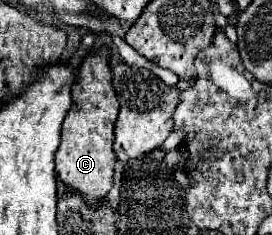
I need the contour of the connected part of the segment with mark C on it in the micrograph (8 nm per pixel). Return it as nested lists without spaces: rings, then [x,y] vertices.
[[[102,50],[102,54],[94,54],[88,56],[80,70],[78,70],[78,78],[76,84],[72,86],[72,108],[64,118],[62,124],[62,144],[56,152],[56,176],[58,180],[66,186],[66,192],[78,192],[78,196],[86,202],[86,206],[100,206],[102,198],[110,192],[112,188],[112,172],[114,172],[114,164],[116,164],[116,154],[112,150],[112,142],[114,142],[114,120],[118,116],[118,100],[112,88],[112,74],[110,74],[110,62],[104,56],[106,50]]]

